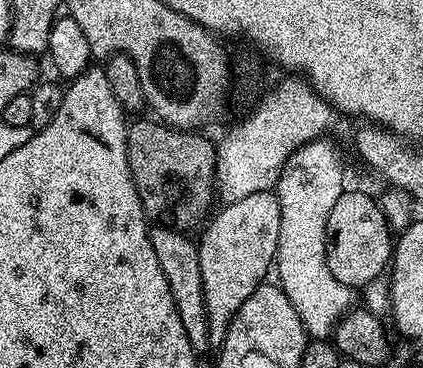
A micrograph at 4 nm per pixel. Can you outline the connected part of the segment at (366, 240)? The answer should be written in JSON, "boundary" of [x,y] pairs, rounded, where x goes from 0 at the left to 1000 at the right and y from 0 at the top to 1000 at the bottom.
{"boundary":[[[818,514],[792,546],[783,568],[783,590],[773,590],[773,633],[768,636],[768,674],[773,677],[773,731],[783,731],[783,753],[806,764],[811,774],[837,785],[861,785],[877,769],[889,769],[913,745],[929,698],[934,639],[920,614],[920,598],[898,549],[891,552],[872,530],[853,519]]]}

